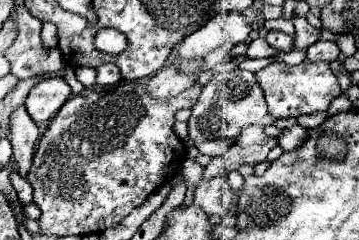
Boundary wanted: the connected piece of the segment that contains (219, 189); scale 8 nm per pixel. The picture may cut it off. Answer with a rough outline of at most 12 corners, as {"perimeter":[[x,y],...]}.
{"perimeter":[[226,177],[198,185],[194,203],[206,215],[226,215],[232,191]]}

